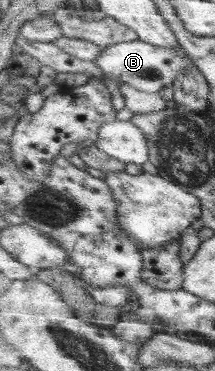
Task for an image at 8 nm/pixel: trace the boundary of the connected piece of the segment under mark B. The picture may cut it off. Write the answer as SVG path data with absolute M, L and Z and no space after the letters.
M141 39L108 45L95 62L111 78L149 93L159 93L167 87L173 87L180 75L186 74L191 68L199 68L192 55L181 45L167 49Z

